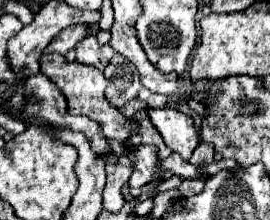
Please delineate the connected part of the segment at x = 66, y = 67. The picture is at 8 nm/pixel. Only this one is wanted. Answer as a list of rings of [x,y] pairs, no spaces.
[[[43,54],[39,58],[41,64],[41,72],[61,90],[61,94],[67,98],[69,104],[69,112],[71,114],[83,114],[89,116],[91,120],[95,120],[101,126],[101,132],[105,134],[107,140],[127,140],[129,134],[135,132],[137,126],[133,126],[133,122],[129,122],[129,118],[125,118],[117,108],[113,108],[111,104],[105,102],[103,90],[105,90],[105,76],[93,68],[93,66],[85,66],[81,62],[67,62],[65,56],[61,54]]]

